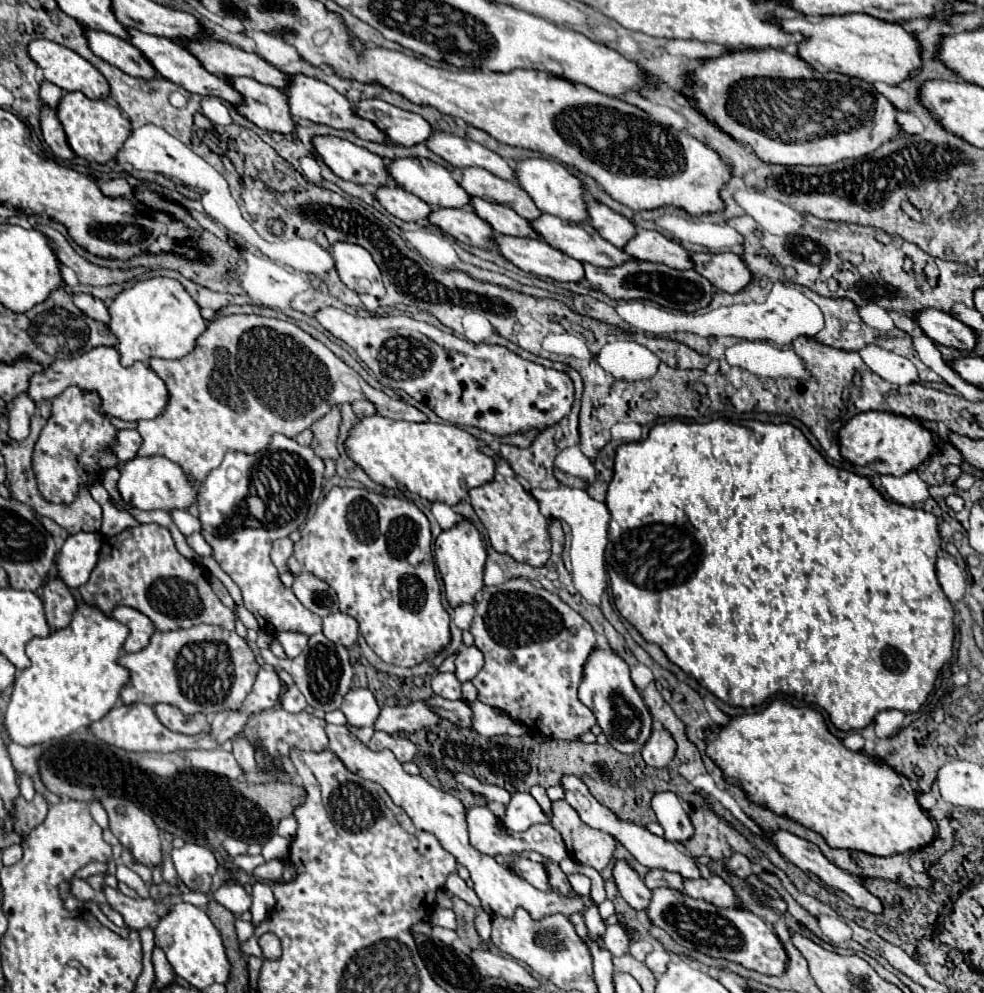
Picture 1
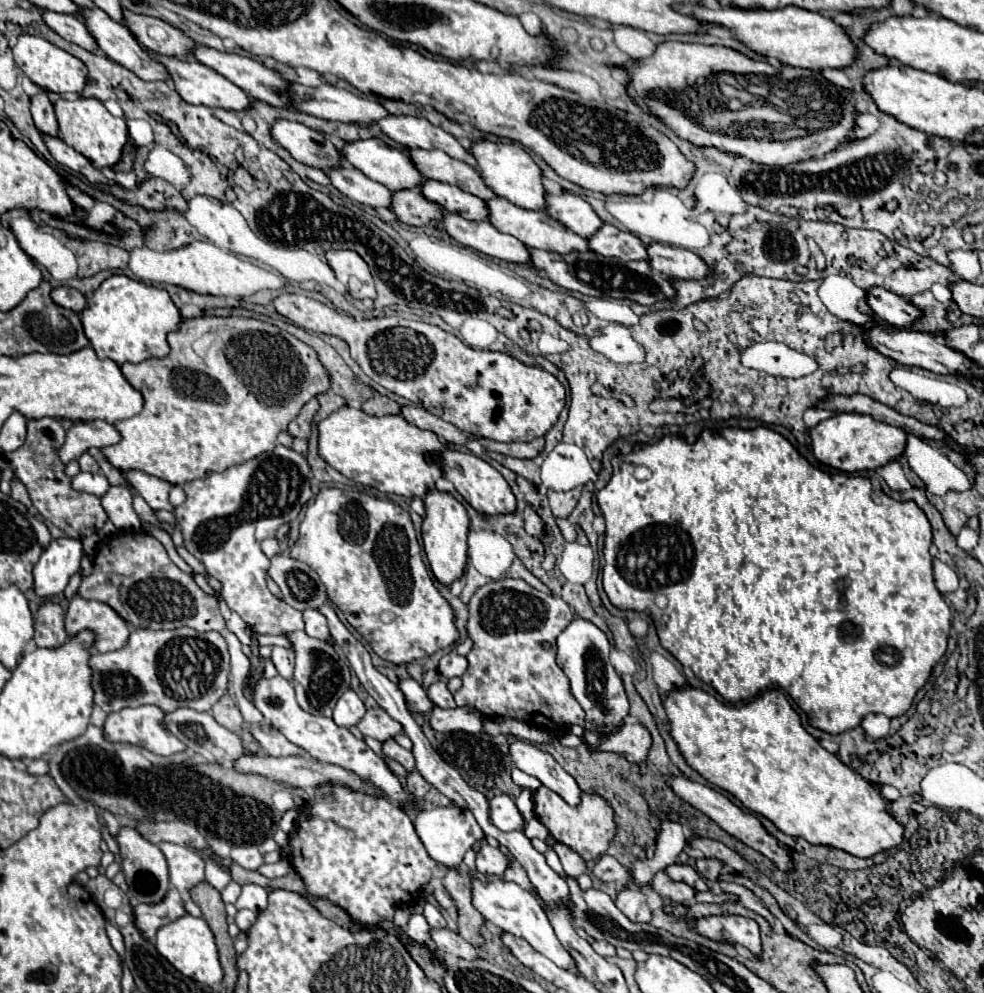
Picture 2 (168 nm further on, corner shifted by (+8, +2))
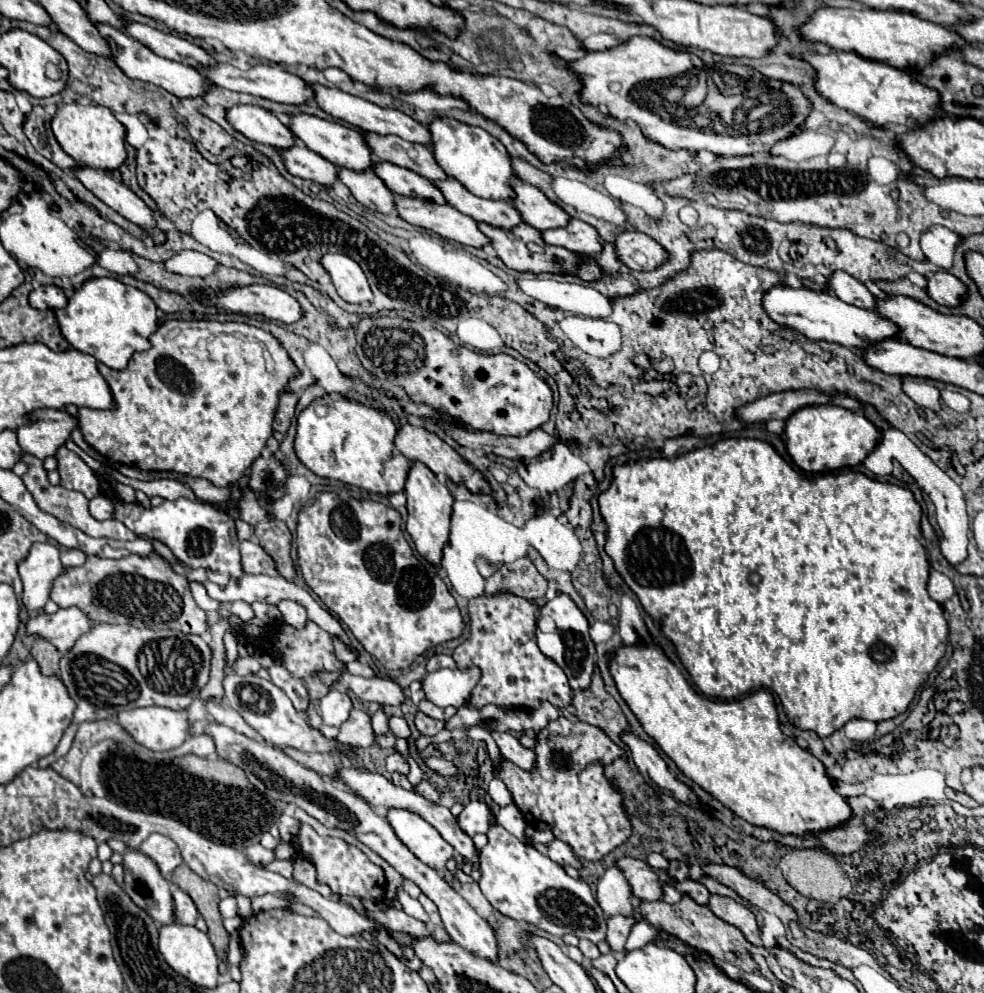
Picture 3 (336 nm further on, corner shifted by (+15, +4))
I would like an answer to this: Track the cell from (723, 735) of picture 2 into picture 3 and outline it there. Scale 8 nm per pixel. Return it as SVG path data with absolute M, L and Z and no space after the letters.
M642 640L632 646L624 644L616 648L608 658L608 670L620 696L640 720L644 732L656 740L660 750L686 778L696 782L710 796L718 798L736 816L754 826L796 836L804 836L806 832L822 832L850 818L850 806L834 790L834 782L828 778L824 764L808 750L800 748L794 738L782 734L778 710L770 692L758 690L740 700L706 698L686 682L682 672L672 664L660 646L646 644Z

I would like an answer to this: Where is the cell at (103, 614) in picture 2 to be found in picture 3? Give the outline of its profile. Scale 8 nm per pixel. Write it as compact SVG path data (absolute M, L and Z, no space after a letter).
M78 608L58 610L56 614L38 614L24 622L26 634L32 638L42 638L56 646L58 652L68 652L72 644L90 630L90 618Z

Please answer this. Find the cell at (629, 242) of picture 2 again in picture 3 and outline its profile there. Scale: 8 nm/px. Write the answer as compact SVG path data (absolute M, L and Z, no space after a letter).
M572 218L564 228L552 228L548 232L542 232L542 240L546 244L554 244L584 256L596 256L602 250L598 242L598 232L590 224L576 218Z

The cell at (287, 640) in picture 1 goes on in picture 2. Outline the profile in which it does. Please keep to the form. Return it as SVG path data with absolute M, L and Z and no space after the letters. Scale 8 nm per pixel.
M273 646L271 650L271 660L279 674L287 680L291 680L293 674L293 664L295 664L295 650L293 648L283 648L283 646Z

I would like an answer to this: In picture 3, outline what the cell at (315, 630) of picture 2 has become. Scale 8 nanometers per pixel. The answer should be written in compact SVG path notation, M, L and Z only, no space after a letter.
M282 600L282 602L278 602L278 610L286 624L290 624L294 628L304 628L308 616L302 606L298 606L296 602L290 602L290 600Z

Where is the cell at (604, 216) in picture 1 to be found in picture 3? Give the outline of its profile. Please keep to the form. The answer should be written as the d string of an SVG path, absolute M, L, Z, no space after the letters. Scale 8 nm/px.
M512 178L512 204L524 216L524 222L536 230L550 230L568 224L570 216L550 202L538 188L522 182L520 178Z

